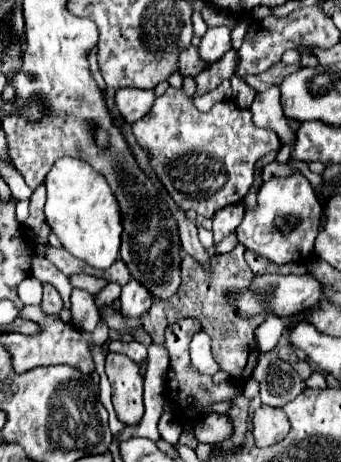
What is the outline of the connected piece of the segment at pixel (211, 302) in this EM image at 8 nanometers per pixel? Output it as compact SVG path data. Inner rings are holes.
M237 245L233 251L215 255L209 261L209 269L201 269L193 257L185 255L181 259L181 285L175 295L169 299L153 299L153 305L145 317L141 317L141 323L145 331L151 335L151 339L159 345L163 345L163 329L167 327L167 317L197 317L201 319L203 331L213 339L213 357L221 365L223 371L229 373L235 381L247 381L249 373L255 367L257 361L257 341L255 341L255 329L267 319L267 313L259 313L259 317L237 317L233 313L233 293L247 289L249 281L253 281L253 271L249 269L245 261L245 247Z

